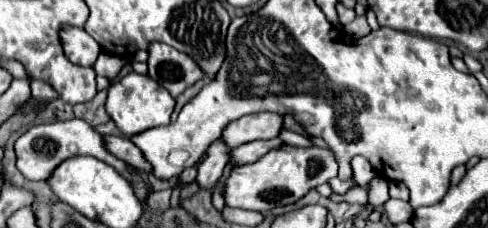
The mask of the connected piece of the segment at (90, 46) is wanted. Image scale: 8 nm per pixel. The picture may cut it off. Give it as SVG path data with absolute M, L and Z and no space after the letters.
M80 26L60 28L60 42L62 42L64 54L68 54L70 60L74 60L74 64L78 64L78 66L92 68L100 54L98 42Z

